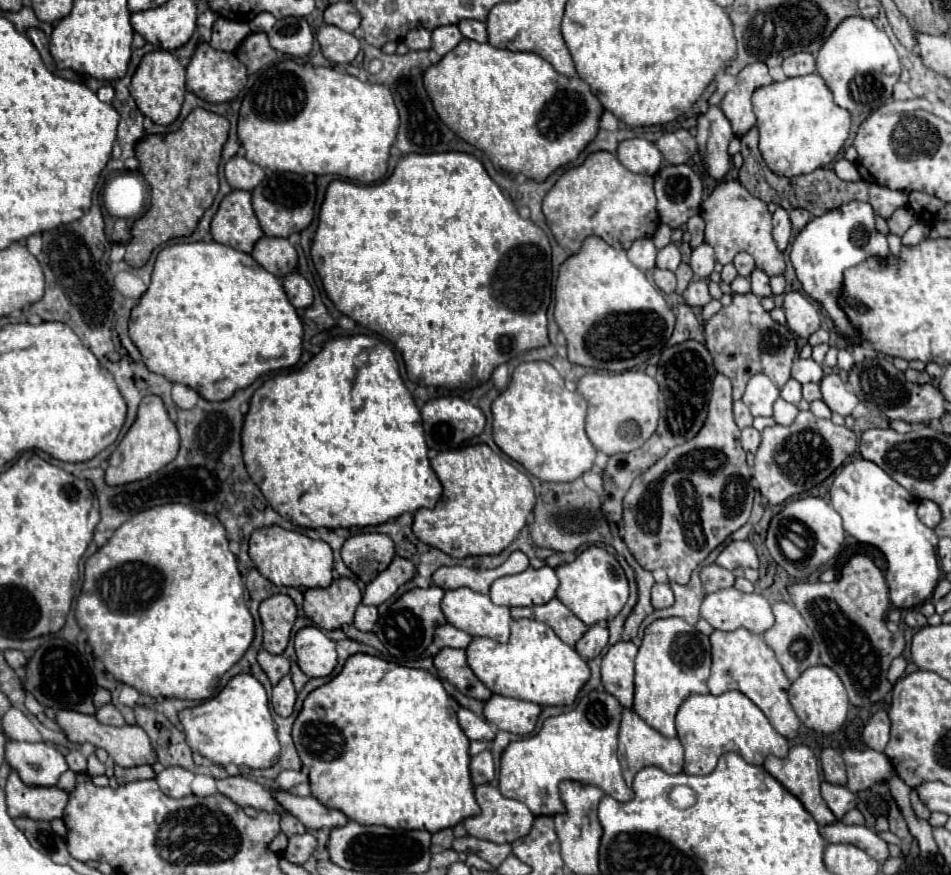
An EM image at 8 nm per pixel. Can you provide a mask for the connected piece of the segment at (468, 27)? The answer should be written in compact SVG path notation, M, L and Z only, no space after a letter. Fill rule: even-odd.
M463 19L459 23L459 29L461 29L463 37L467 37L467 39L473 39L473 41L479 41L479 43L485 43L487 41L487 29L485 29L485 23L483 21Z

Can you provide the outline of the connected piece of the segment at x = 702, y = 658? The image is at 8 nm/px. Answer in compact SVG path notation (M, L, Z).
M679 617L657 619L645 629L643 643L635 657L635 703L633 711L665 737L675 737L675 713L693 693L709 693L707 679L711 667L709 637Z

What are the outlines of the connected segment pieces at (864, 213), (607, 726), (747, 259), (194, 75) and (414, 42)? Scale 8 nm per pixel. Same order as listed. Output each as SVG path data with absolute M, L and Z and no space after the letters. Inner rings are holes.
M851 201L839 209L833 209L821 217L811 219L805 225L805 229L797 235L789 259L795 267L797 279L803 285L803 291L811 299L821 303L825 313L831 317L835 327L839 327L845 333L845 337L857 339L857 329L839 307L839 297L843 289L843 271L859 265L861 261L867 261L869 257L885 261L887 255L889 255L887 237L875 229L875 215L871 205L861 201Z
M603 689L591 691L567 713L549 717L541 731L509 743L501 757L499 789L503 797L525 803L533 815L563 815L565 805L559 797L559 783L575 781L581 785L595 785L605 795L627 803L633 791L625 785L621 765L617 759L617 731L621 721L621 703Z
M739 253L735 257L733 265L737 267L739 275L743 275L743 277L749 277L749 273L753 273L753 269L755 269L755 261L753 261L753 257L749 253Z
M201 43L195 49L191 63L187 67L187 89L191 93L211 103L225 103L225 101L235 101L245 83L247 83L247 69L233 53L217 51L209 43Z
M417 27L417 29L411 29L407 35L405 35L405 39L403 39L403 43L409 47L409 49L431 49L431 33L427 31L427 29L423 29L423 27Z

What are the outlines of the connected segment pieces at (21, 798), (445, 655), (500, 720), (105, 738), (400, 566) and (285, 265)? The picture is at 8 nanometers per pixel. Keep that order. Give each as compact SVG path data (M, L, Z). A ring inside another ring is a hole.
M15 771L7 779L7 807L11 817L63 819L69 795L59 787L29 787Z
M441 649L435 655L435 669L439 677L447 679L467 697L473 697L485 703L493 695L469 669L463 649Z
M493 695L485 703L485 719L501 731L509 731L515 735L533 733L541 707L535 703L509 699L503 695Z
M67 709L57 711L55 721L71 743L79 743L79 745L91 743L99 749L105 749L109 753L109 757L121 767L133 767L133 765L143 765L143 763L153 765L155 763L155 751L151 747L151 741L147 737L147 733L137 725L133 725L133 727L131 725L109 727L109 725L99 723L93 715L83 715L83 713L77 713L77 711L67 711Z
M395 557L393 563L379 573L373 583L367 585L365 593L363 593L363 603L365 605L381 605L387 599L391 599L397 589L401 585L405 585L407 581L411 581L415 575L415 565L409 559L403 557Z
M261 237L251 257L279 279L297 271L297 251L287 239L281 237Z

